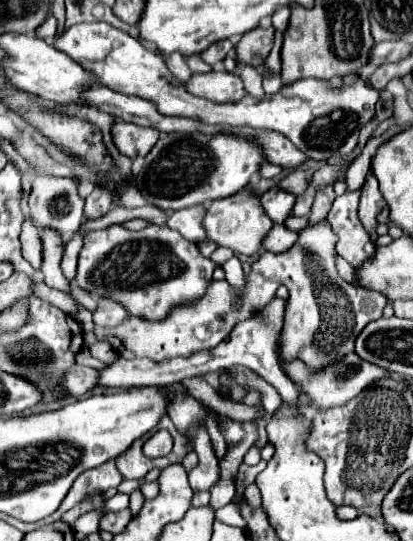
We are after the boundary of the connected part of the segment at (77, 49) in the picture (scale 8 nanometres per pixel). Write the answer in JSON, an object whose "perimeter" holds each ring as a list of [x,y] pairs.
{"perimeter":[[[79,23],[59,35],[55,47],[75,59],[75,63],[83,63],[83,67],[95,71],[95,75],[99,75],[99,83],[105,87],[151,101],[163,115],[187,117],[205,125],[277,131],[291,139],[291,143],[295,143],[313,161],[347,157],[357,145],[361,127],[373,117],[375,103],[381,93],[359,75],[347,75],[333,77],[331,81],[301,79],[291,85],[283,85],[279,93],[265,95],[263,99],[247,95],[237,103],[215,103],[191,95],[185,89],[185,83],[171,75],[159,53],[143,47],[141,41],[107,23]]]}

